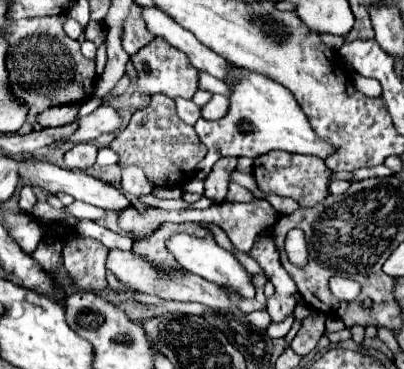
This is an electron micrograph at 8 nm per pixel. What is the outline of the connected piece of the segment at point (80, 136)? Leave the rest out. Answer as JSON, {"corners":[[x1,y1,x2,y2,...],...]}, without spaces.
{"corners":[[105,104,105,106,99,106,93,114,79,118,77,124,79,124,77,130,69,138,55,140,51,144,51,148,63,148,67,142,73,142,73,144,91,142,91,140,95,140,97,136,101,136,105,132,115,132,121,126,121,118,119,118,119,114,117,114,115,108,111,108,111,106]]}

